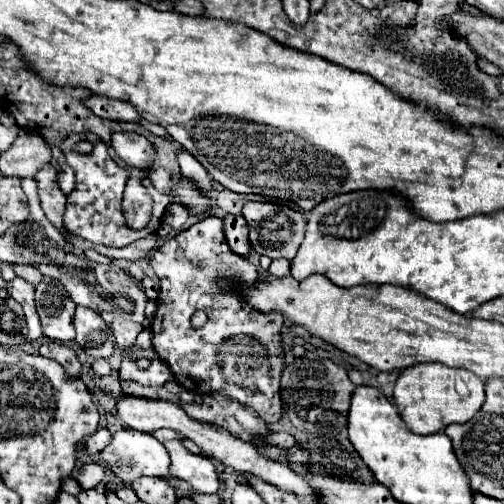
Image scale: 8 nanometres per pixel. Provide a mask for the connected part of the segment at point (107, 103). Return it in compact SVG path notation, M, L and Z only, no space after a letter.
M90 97L88 101L84 101L98 117L102 119L110 119L110 121L130 121L130 123L138 123L138 111L126 103L126 101L114 101L114 99L106 99L106 97Z

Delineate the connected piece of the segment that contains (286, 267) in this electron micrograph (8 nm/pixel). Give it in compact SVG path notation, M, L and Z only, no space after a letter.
M286 259L272 261L272 265L270 265L268 271L272 275L276 275L276 277L286 277L286 275L290 275L290 261L286 261Z

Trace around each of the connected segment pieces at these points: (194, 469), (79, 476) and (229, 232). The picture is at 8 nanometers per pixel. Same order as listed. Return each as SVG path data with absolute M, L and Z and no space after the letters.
M178 439L166 441L166 449L172 459L172 475L188 481L196 493L218 493L220 479L210 459L186 451Z
M86 463L76 471L76 481L80 483L82 489L92 489L96 487L106 475L106 467L100 463Z
M226 215L224 217L224 235L234 253L248 255L248 251L250 251L248 225L242 215Z

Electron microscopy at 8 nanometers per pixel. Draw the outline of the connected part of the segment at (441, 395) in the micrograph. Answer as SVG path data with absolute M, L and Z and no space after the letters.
M418 363L400 373L394 385L394 405L412 433L430 435L452 423L470 421L484 403L484 381L468 369L452 369L442 363Z

